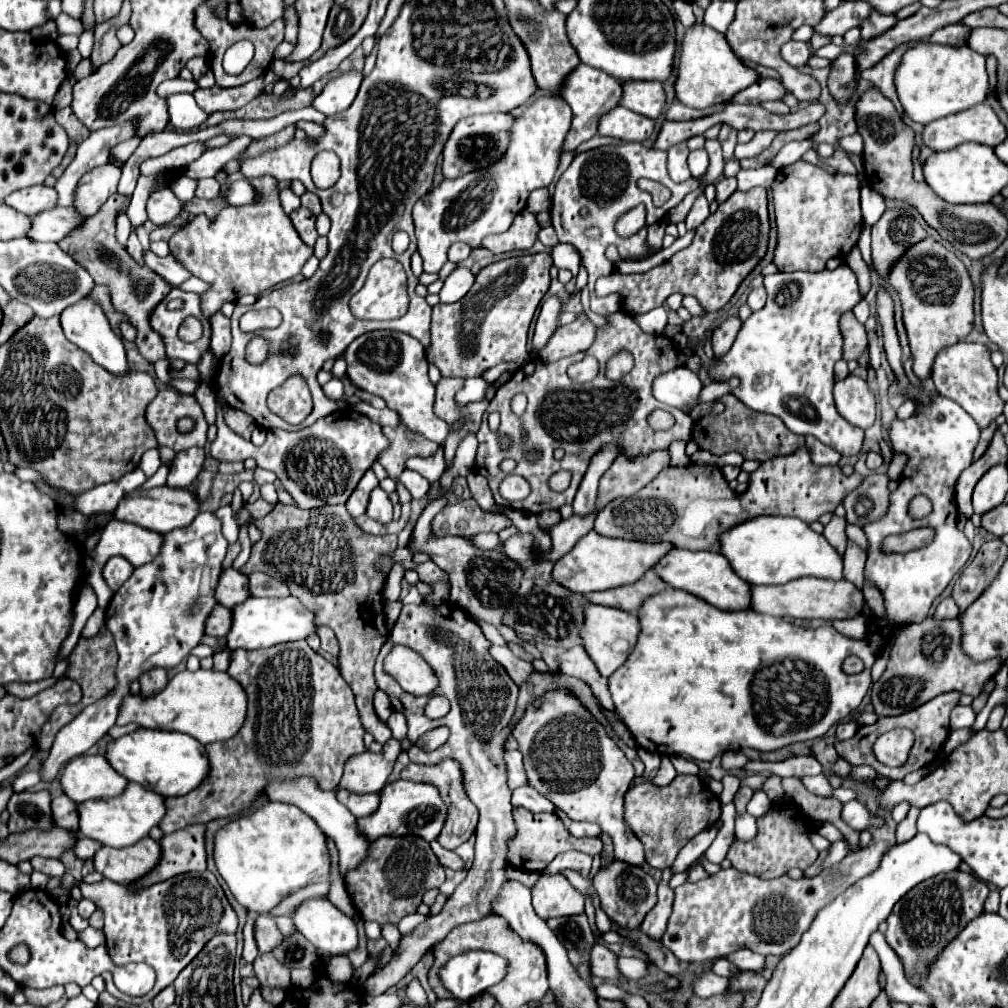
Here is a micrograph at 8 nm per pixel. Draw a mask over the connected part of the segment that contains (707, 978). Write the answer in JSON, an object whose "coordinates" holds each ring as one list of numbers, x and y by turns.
{"coordinates":[[707,971,697,983,695,983,695,995,699,997,711,997,715,993,723,993,729,987,729,979,723,979,711,971]]}

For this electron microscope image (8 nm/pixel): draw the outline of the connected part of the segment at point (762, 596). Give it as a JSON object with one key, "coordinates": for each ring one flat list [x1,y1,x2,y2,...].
{"coordinates":[[795,579,785,585,759,585,751,587,753,601,751,607,757,613,773,615,773,617,793,617,793,619,853,619,863,613,865,597,863,591,857,589,849,581,829,581,829,579]]}

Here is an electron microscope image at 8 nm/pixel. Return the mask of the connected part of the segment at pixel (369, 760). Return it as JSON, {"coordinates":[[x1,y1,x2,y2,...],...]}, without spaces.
{"coordinates":[[391,739,383,747,383,753,363,753,355,755,345,763,345,773,337,785,337,791,345,789,349,793,379,793,385,785,389,773,393,771,393,763,401,753,399,741]]}

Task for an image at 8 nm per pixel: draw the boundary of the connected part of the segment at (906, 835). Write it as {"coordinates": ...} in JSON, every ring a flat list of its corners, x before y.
{"coordinates":[[909,809,905,821,901,821,901,823,897,825,897,833,895,833,897,843,905,843,905,841,909,841,909,839,915,837,915,833,917,833,917,829,915,829,915,819,917,819,917,815,919,815,919,809]]}

